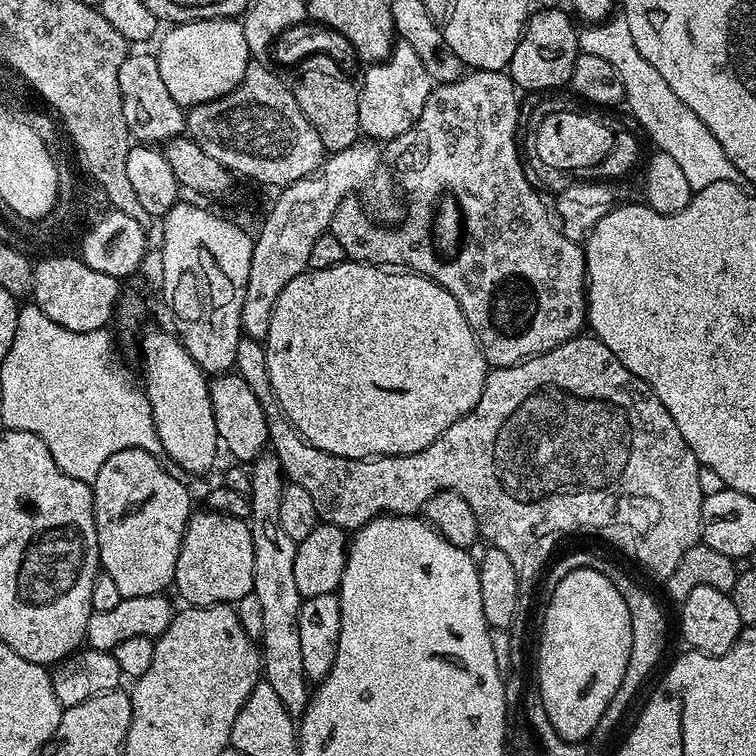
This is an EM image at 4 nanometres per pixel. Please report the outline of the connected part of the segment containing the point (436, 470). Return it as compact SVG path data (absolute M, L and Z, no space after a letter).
M591 334L578 335L573 340L567 340L557 348L550 349L549 352L540 352L536 356L520 361L519 364L511 364L505 368L492 368L488 377L484 379L482 398L474 406L474 410L455 420L438 439L430 442L430 446L426 446L426 450L418 450L414 454L405 456L373 456L367 460L342 458L334 454L326 454L326 450L318 450L318 446L304 439L299 430L288 421L286 414L276 401L276 395L270 386L270 370L266 370L264 346L259 340L241 338L237 344L234 372L242 378L242 382L246 382L246 386L250 386L254 398L258 398L262 406L262 414L266 414L268 444L271 453L278 458L285 477L291 483L303 486L308 491L310 499L314 502L314 510L318 510L320 519L325 524L333 524L345 530L359 530L371 520L375 520L377 516L416 516L423 509L425 502L434 494L457 492L462 494L462 498L466 498L470 510L474 510L474 518L478 518L481 537L485 541L488 539L487 543L491 547L502 550L502 554L510 558L514 570L522 578L538 575L540 567L547 562L548 555L555 550L560 536L568 536L571 532L592 532L595 528L604 528L605 534L612 536L612 544L618 551L625 552L630 559L637 560L650 575L660 576L660 578L667 578L670 574L674 574L674 566L682 562L682 554L686 554L686 550L690 550L695 544L701 543L700 515L705 497L702 494L702 486L698 486L698 470L702 466L700 461L697 460L694 450L686 446L686 438L682 438L682 430L674 426L674 418L670 418L670 410L662 406L662 402L654 394L651 386L642 382L634 374L630 374L626 366L618 362L615 354Z

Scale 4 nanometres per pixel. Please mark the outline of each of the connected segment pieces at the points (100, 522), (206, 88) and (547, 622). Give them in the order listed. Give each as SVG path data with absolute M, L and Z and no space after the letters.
M141 448L118 450L102 462L96 479L91 485L94 514L96 515L96 533L100 551L100 567L110 574L111 580L118 586L118 594L123 598L139 596L158 596L171 589L176 579L178 554L182 546L184 531L188 529L188 518L194 511L192 496L188 488L176 476L171 476L160 465L159 455Z
M239 19L226 20L191 20L185 24L169 27L164 37L161 35L160 52L155 53L158 71L162 74L162 82L166 82L166 90L170 90L170 98L178 102L180 107L187 110L205 104L211 100L230 94L242 82L246 74L246 66L250 63L244 25Z
M596 566L570 570L570 574L566 574L566 578L562 578L562 582L551 585L550 591L552 591L552 597L549 598L548 605L544 608L544 621L540 624L540 653L536 656L536 680L540 683L538 691L542 698L542 708L546 710L546 714L550 714L550 726L554 726L554 730L558 730L558 734L563 740L584 742L589 739L588 735L593 735L596 732L598 722L602 722L602 718L606 714L606 706L610 706L614 694L618 694L618 686L622 686L622 678L626 674L626 662L630 658L630 646L632 645L630 610L626 606L626 598L622 598L622 594L618 594L618 586L614 586L614 582L610 582L610 578L606 578L606 574Z

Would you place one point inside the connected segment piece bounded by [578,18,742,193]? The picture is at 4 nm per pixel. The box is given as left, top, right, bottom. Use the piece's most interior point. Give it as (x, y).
(676, 130)

